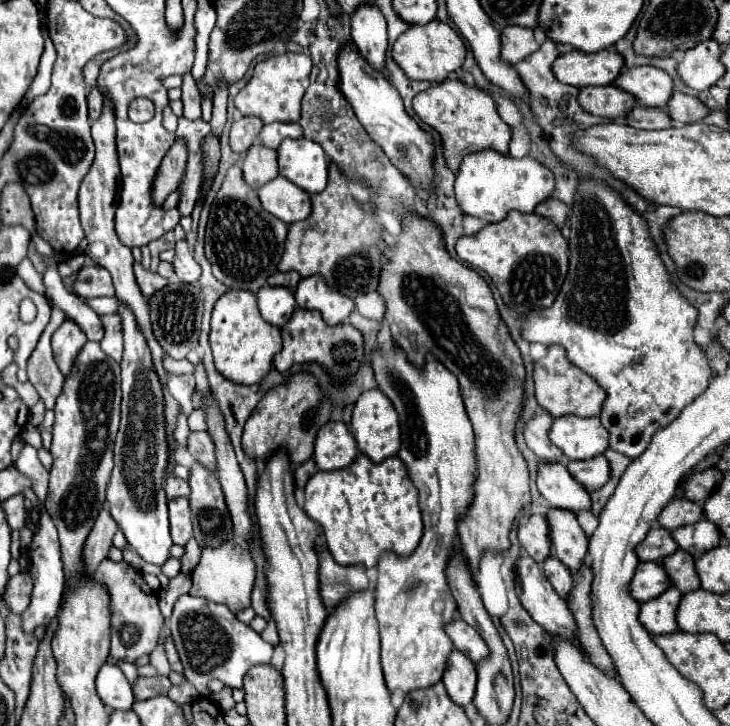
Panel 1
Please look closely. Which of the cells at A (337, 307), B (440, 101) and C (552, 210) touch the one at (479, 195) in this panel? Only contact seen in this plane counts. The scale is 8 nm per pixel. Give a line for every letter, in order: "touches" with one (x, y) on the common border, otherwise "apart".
A: apart
B: touches (480, 151)
C: touches (540, 201)

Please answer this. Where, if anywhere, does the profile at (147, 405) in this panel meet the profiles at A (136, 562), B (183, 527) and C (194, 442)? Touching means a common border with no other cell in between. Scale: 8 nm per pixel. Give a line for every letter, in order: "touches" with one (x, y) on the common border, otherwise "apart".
A: touches (142, 557)
B: touches (168, 522)
C: apart

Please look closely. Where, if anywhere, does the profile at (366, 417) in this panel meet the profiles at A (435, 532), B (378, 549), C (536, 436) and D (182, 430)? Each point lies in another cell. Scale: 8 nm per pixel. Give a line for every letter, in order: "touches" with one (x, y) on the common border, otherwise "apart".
A: touches (397, 415)
B: touches (376, 461)
C: apart
D: apart

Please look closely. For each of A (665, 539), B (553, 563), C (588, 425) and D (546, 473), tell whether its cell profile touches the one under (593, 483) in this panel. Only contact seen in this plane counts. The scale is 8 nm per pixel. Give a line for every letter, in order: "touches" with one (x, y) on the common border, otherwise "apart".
A: apart
B: apart
C: touches (584, 459)
D: touches (575, 479)

